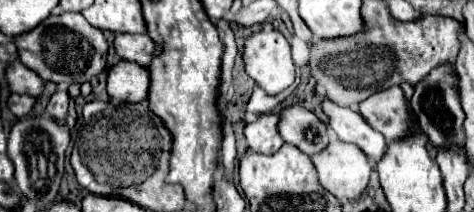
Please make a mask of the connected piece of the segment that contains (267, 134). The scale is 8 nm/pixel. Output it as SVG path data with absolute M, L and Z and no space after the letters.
M260 114L254 122L246 124L244 128L244 136L248 142L248 150L252 152L260 152L260 154L274 154L280 150L280 146L284 144L284 140L280 138L276 124L278 124L278 116L274 114Z

